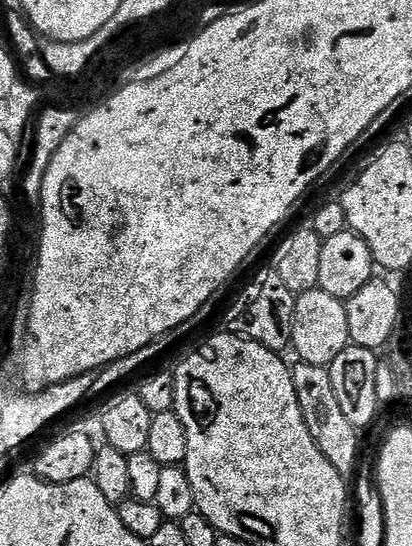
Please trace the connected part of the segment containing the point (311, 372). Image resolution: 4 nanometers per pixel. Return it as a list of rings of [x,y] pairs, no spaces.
[[[306,361],[294,364],[293,382],[295,383],[295,399],[299,399],[299,407],[303,411],[303,419],[307,423],[307,431],[311,431],[311,439],[327,455],[327,463],[335,467],[342,477],[352,478],[353,468],[357,465],[357,452],[361,449],[359,431],[343,415],[343,407],[339,407],[339,398],[335,396],[335,386],[331,384],[331,375],[323,365],[312,365]]]

